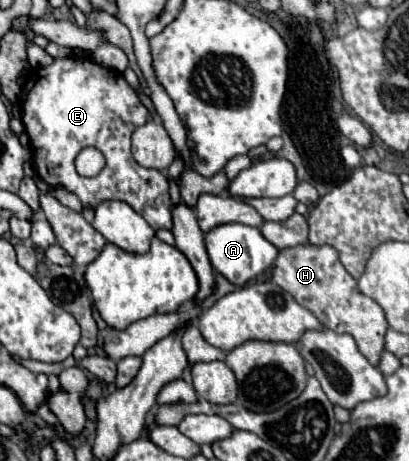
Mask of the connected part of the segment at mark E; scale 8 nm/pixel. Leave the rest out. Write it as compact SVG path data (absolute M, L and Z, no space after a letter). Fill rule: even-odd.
M57 58L51 66L37 68L29 72L27 82L19 96L23 124L31 140L33 148L33 164L37 170L37 176L47 182L51 188L65 188L83 202L83 206L95 208L103 200L123 200L127 202L137 214L141 214L153 230L159 228L171 228L171 200L169 200L169 184L167 178L159 170L143 168L135 162L131 154L131 134L137 126L147 122L147 110L141 104L135 90L125 82L123 74L115 74L113 70L107 70L105 66L95 64L89 58ZM93 146L103 152L105 156L105 168L95 178L83 178L75 172L75 158L77 154Z

